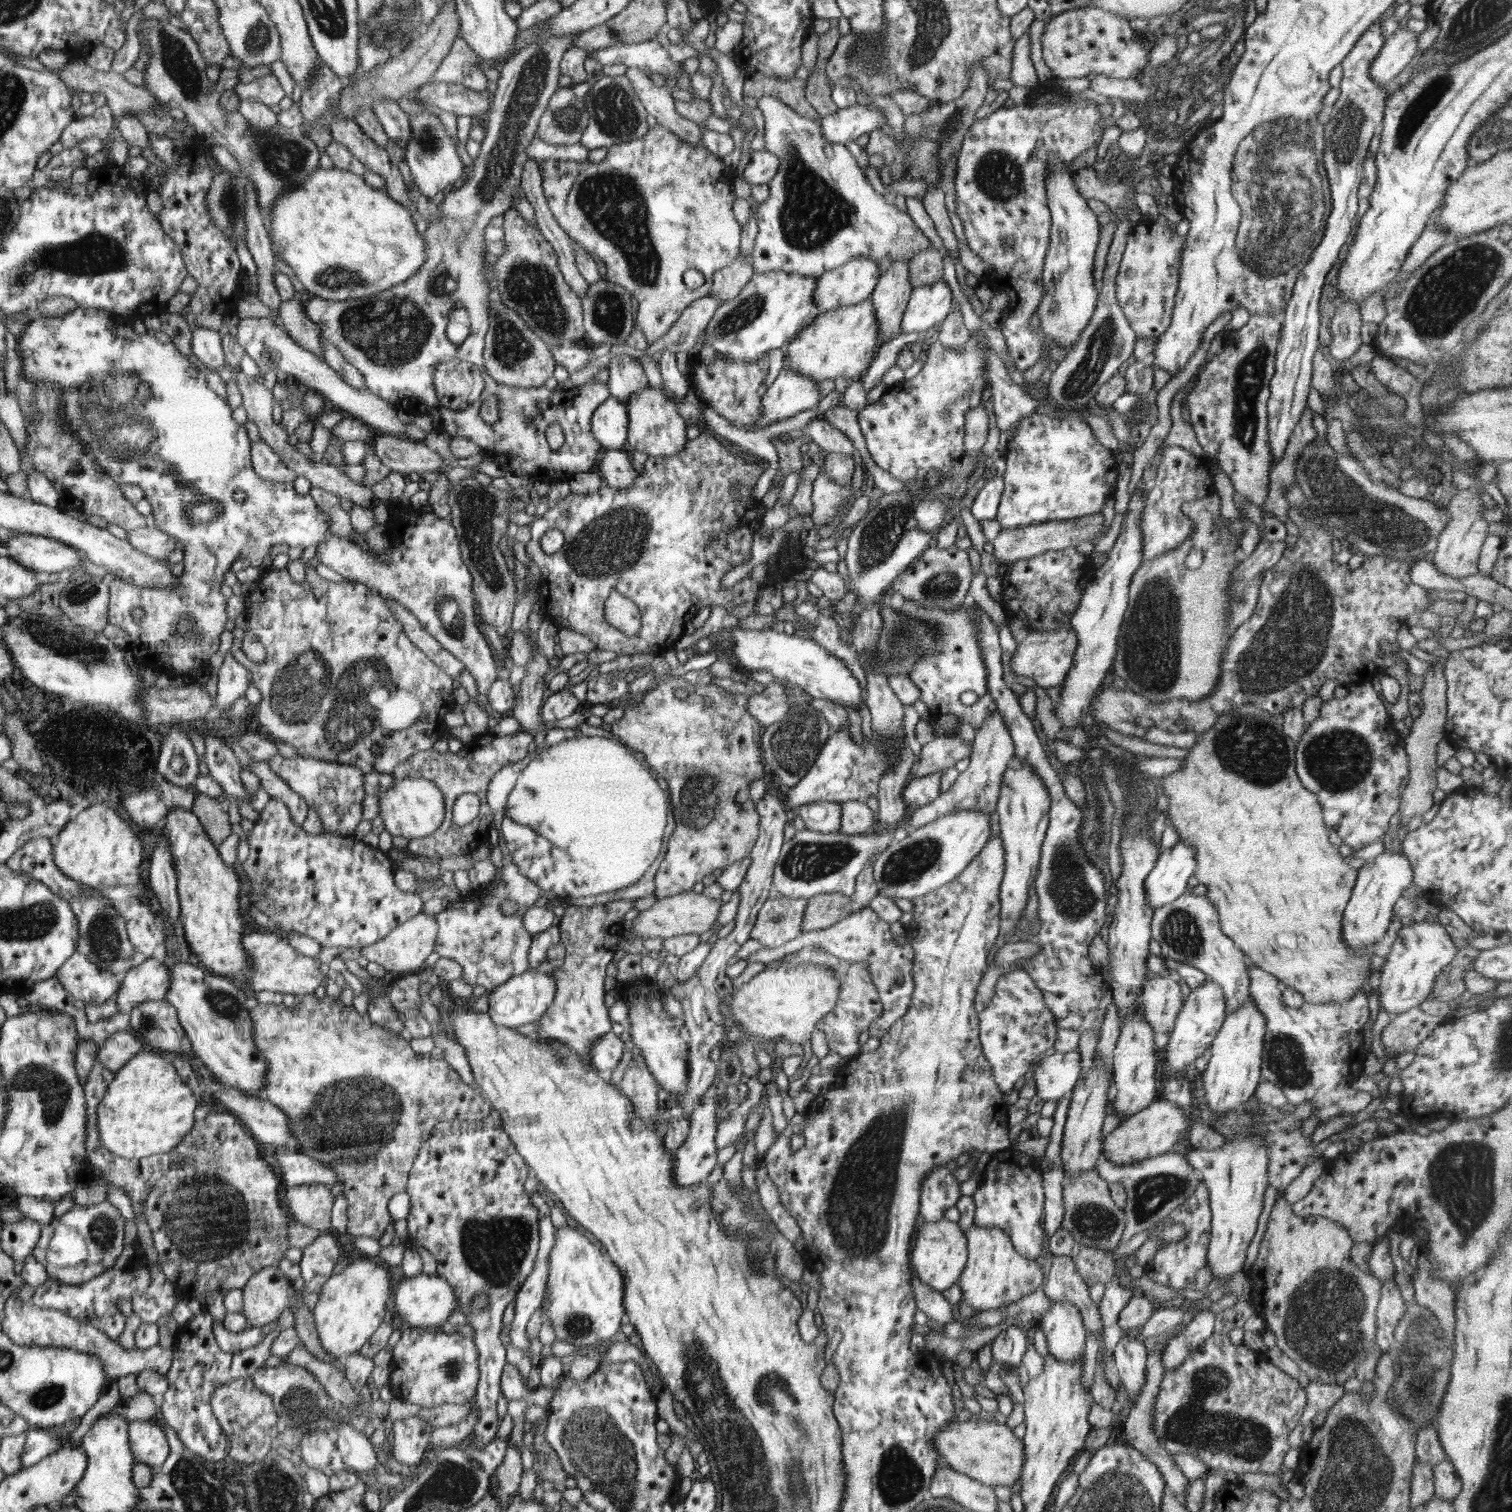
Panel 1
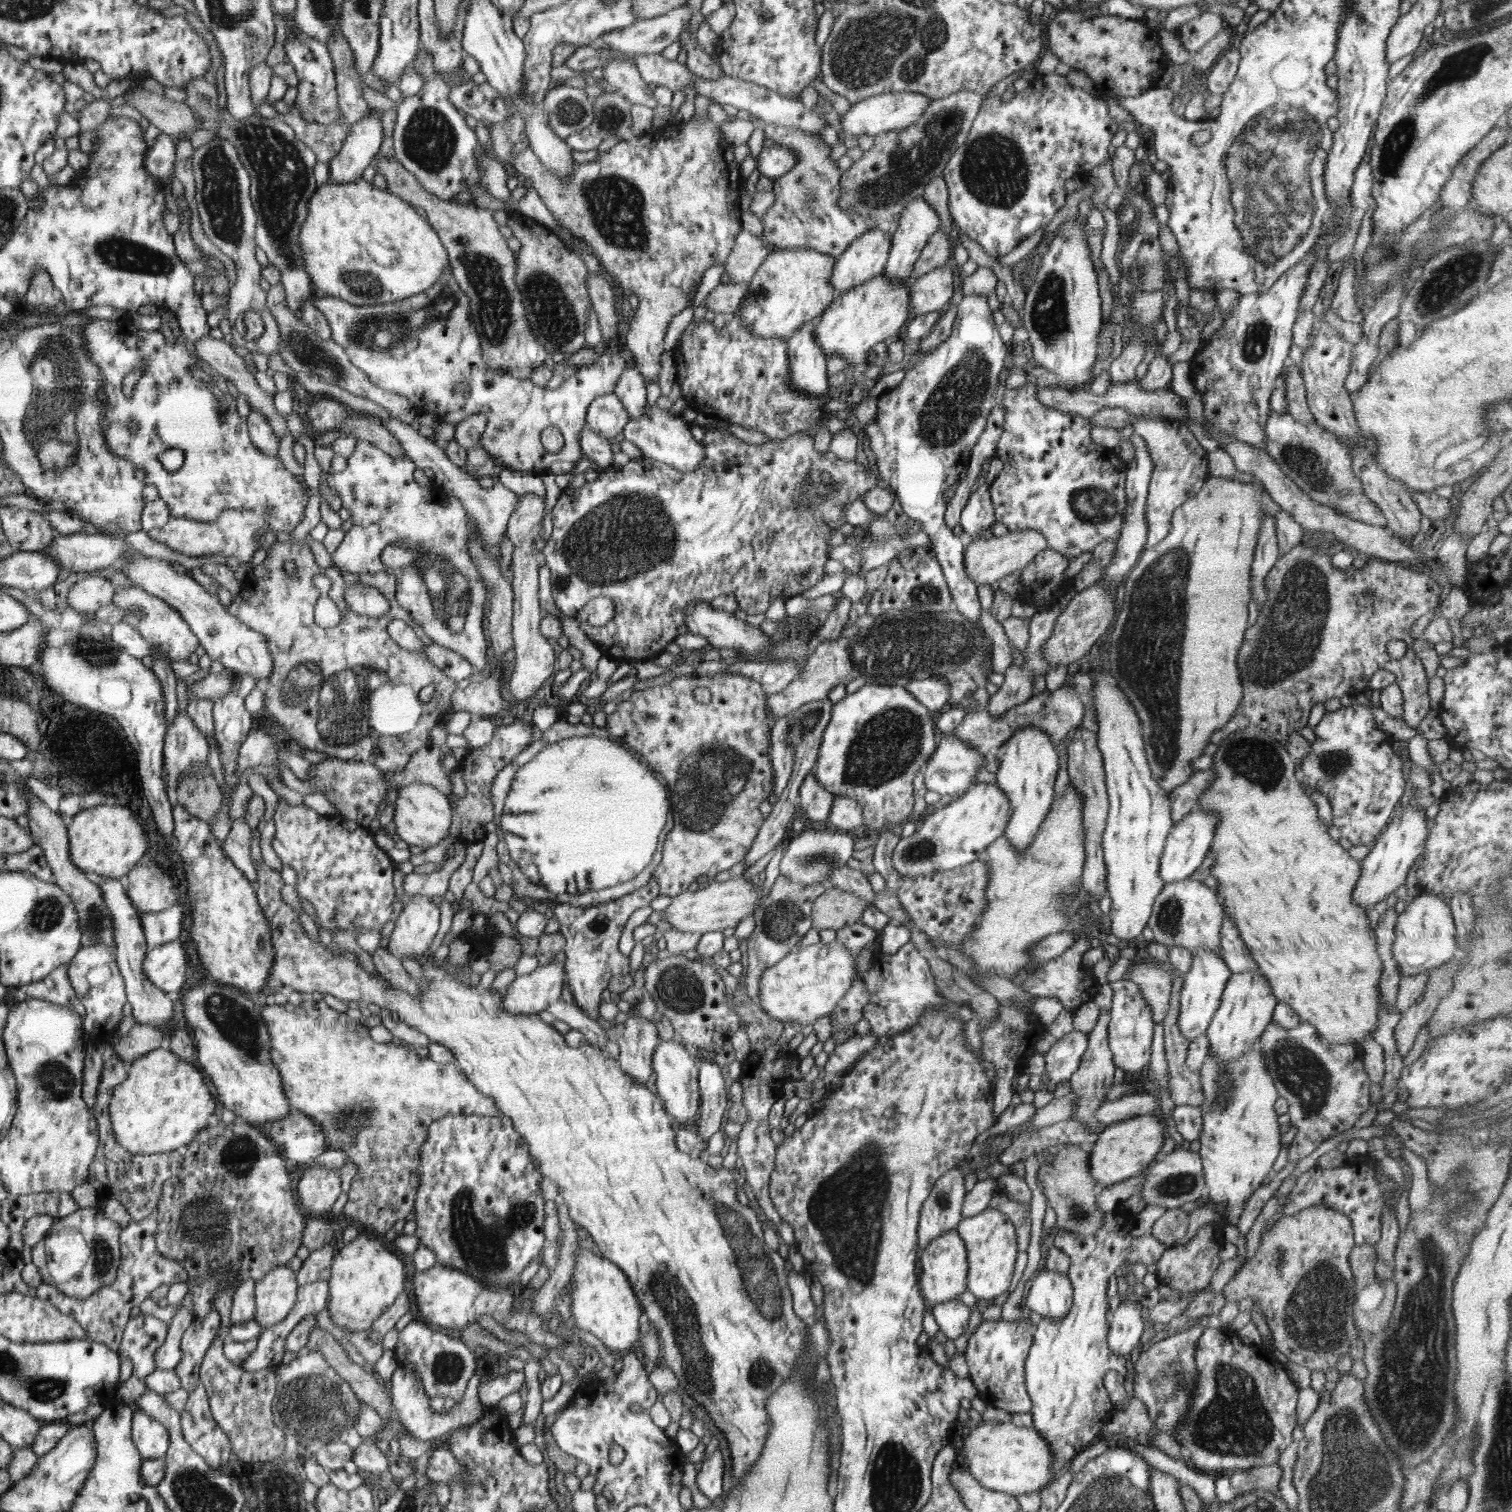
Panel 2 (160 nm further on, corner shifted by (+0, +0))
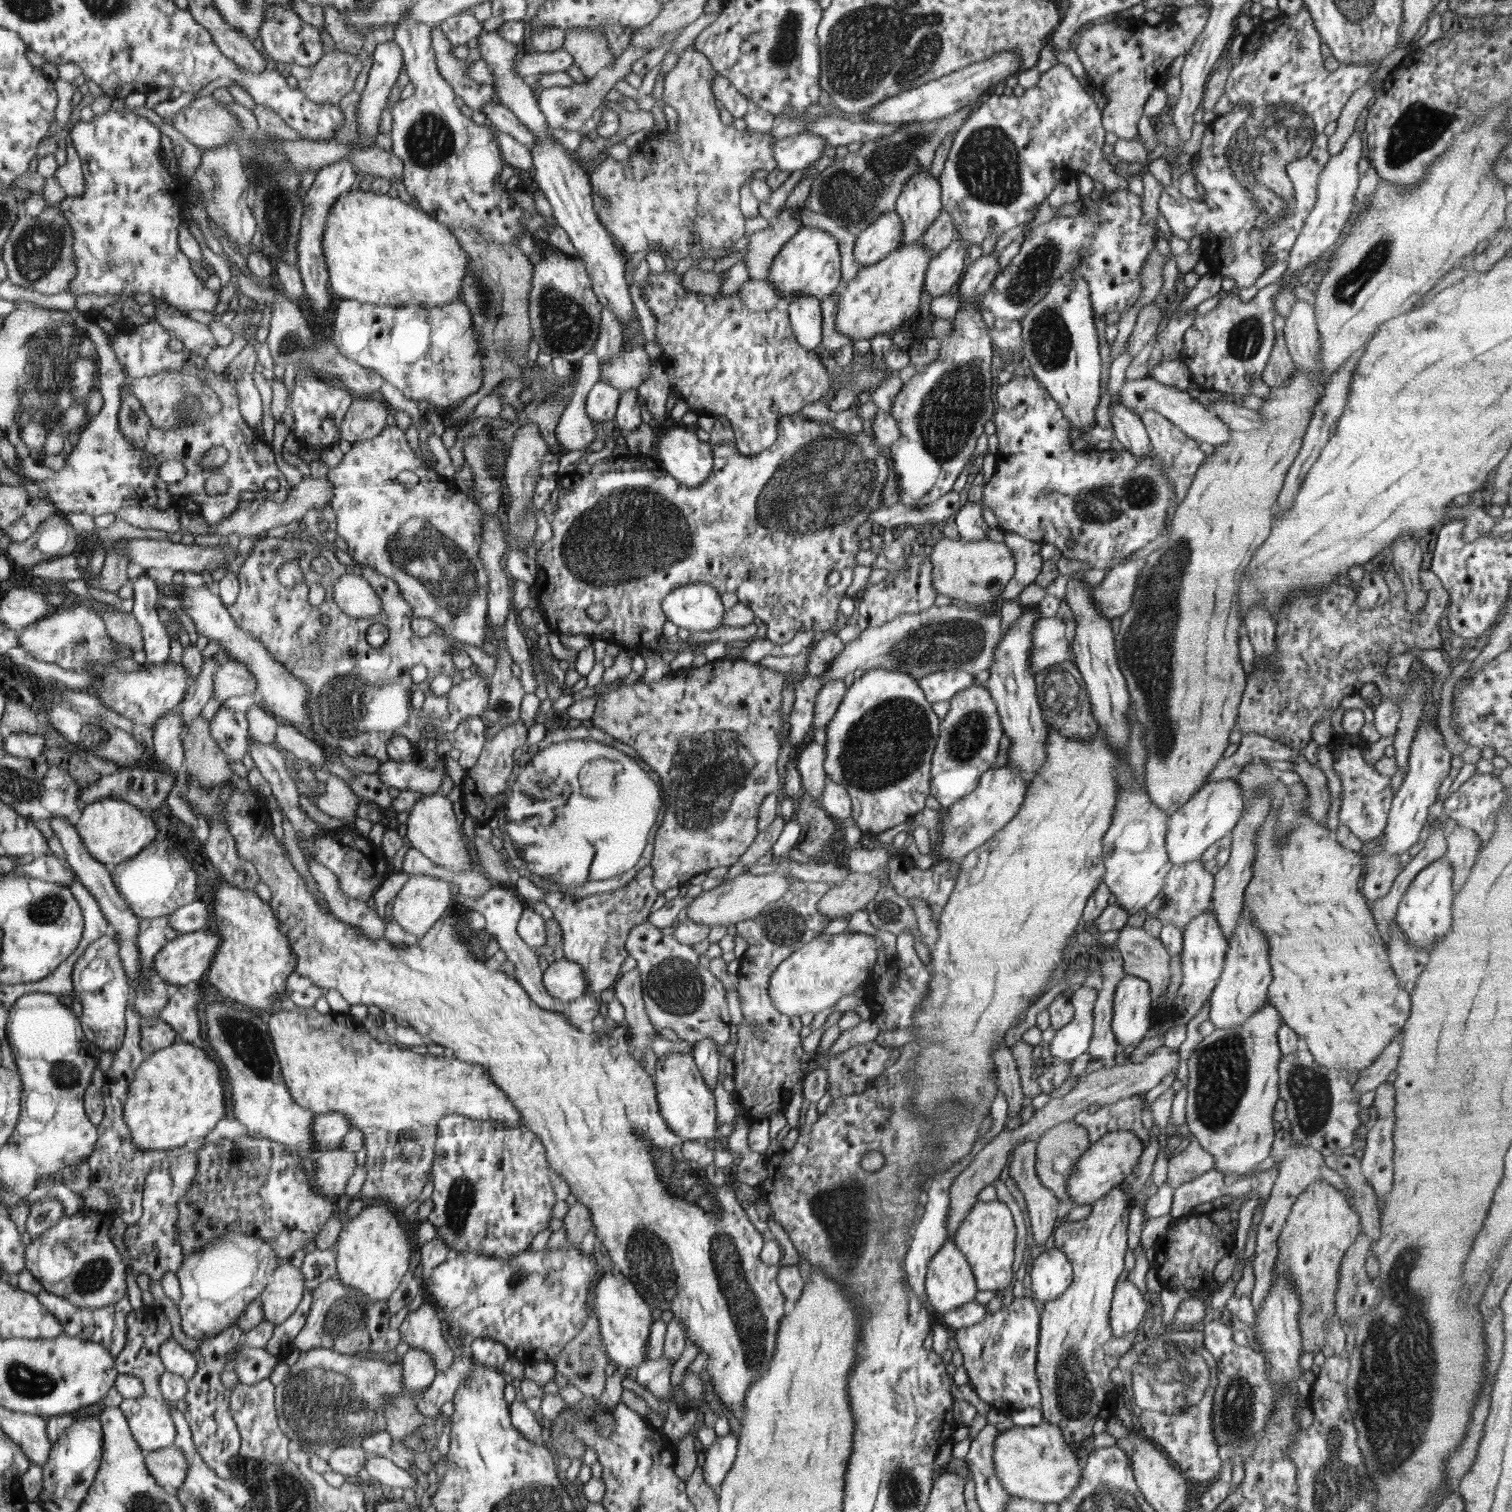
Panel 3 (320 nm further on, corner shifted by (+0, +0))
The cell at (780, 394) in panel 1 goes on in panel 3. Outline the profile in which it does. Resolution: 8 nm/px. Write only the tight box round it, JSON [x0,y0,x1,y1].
[785,295,822,352]

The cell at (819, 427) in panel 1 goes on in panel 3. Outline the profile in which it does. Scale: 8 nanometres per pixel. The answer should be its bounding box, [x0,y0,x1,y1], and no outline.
[641,271,831,456]

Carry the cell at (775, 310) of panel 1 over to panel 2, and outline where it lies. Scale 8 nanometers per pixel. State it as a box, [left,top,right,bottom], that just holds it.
[738,248,836,341]

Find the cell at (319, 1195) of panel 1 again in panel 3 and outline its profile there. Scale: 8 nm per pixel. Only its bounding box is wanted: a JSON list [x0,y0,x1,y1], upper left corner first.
[316,1146,356,1198]

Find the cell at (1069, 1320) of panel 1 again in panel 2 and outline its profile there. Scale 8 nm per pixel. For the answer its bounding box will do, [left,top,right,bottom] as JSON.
[1023,1265,1073,1320]

